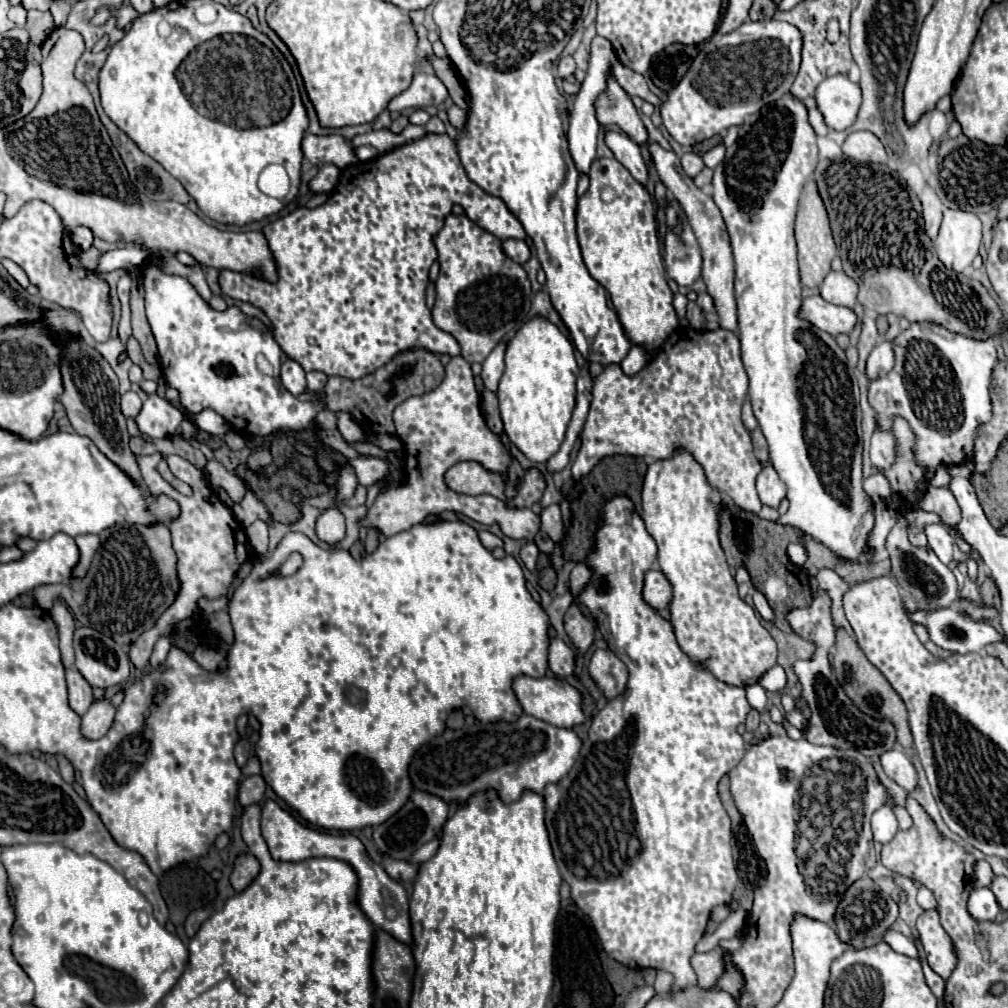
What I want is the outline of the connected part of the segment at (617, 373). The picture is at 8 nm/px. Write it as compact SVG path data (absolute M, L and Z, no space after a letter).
M676 328L662 344L658 354L634 376L626 376L620 364L608 364L602 374L594 378L592 404L582 430L582 448L576 462L572 464L572 478L580 480L586 476L604 456L630 454L650 456L654 460L666 460L678 450L686 450L704 468L708 484L718 491L722 498L746 512L758 512L762 502L756 494L756 476L762 470L760 462L752 452L750 434L740 420L740 408L746 400L748 376L740 360L738 336L730 330L694 330Z

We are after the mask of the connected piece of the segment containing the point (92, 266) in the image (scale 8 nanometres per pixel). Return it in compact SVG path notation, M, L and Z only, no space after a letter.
M92 246L92 248L88 248L88 250L84 250L84 252L80 254L80 264L82 264L84 268L88 268L88 270L96 270L98 256L100 256L100 252Z

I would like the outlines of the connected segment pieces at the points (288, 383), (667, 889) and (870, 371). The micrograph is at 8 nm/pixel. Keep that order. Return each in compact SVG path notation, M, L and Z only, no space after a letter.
M286 358L282 362L280 380L282 380L284 388L290 390L294 396L300 396L306 390L306 372L304 372L304 368L296 360Z
M616 496L606 502L602 510L602 526L596 532L596 548L588 556L588 566L594 570L594 576L590 578L588 586L580 594L580 602L588 608L592 618L598 622L598 630L608 642L608 648L628 666L630 678L626 684L626 690L612 698L592 720L588 738L582 744L580 756L574 764L574 768L568 772L566 778L562 778L558 784L548 784L542 792L546 800L546 828L550 834L554 858L558 862L562 878L570 884L572 888L572 900L576 906L592 920L594 930L598 932L600 944L606 950L610 958L616 962L632 968L632 970L642 970L642 968L656 968L656 970L668 970L674 976L674 988L670 992L680 992L686 988L696 986L696 974L690 966L690 956L694 954L696 942L702 938L704 928L710 918L710 910L718 904L726 904L732 900L736 882L738 882L738 872L734 866L732 858L732 830L730 830L730 818L720 802L718 796L718 780L730 772L744 756L744 740L736 732L736 726L742 724L752 710L748 700L746 700L746 690L728 686L720 680L716 680L708 670L702 666L694 664L678 646L674 630L668 620L660 618L654 608L650 608L644 598L642 598L642 586L644 586L644 572L648 572L654 562L656 562L656 544L652 536L646 532L642 518L636 514L634 504L626 496Z
M884 340L870 352L866 362L866 376L868 378L886 376L892 370L892 366L894 366L894 348L892 342Z

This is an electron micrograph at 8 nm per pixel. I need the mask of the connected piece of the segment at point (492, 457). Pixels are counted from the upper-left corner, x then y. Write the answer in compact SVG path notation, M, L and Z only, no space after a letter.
M452 356L450 362L444 366L446 374L438 388L426 392L422 396L412 396L404 400L394 410L394 426L398 438L408 438L406 448L416 450L418 454L418 476L412 482L402 484L398 488L390 488L378 494L376 502L368 510L368 516L362 520L362 526L378 528L384 536L394 536L412 528L414 524L424 522L426 516L442 514L444 510L464 514L480 524L500 524L502 532L510 538L534 540L536 532L540 530L540 518L528 510L510 510L502 500L492 494L458 494L450 490L444 482L444 474L458 462L478 462L490 472L508 474L510 454L498 434L494 434L480 410L480 394L474 386L474 376L470 370L470 362L462 356Z

